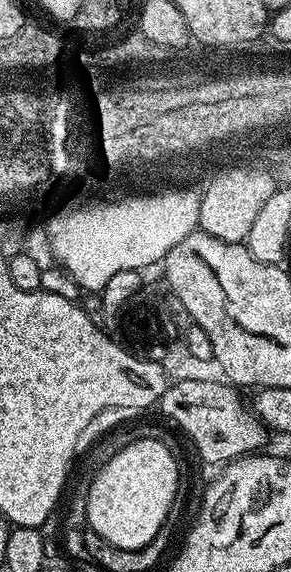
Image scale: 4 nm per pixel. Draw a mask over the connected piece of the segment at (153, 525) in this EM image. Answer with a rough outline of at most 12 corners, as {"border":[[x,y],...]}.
{"border":[[142,438],[88,491],[86,524],[139,549],[178,497],[174,453]]}

